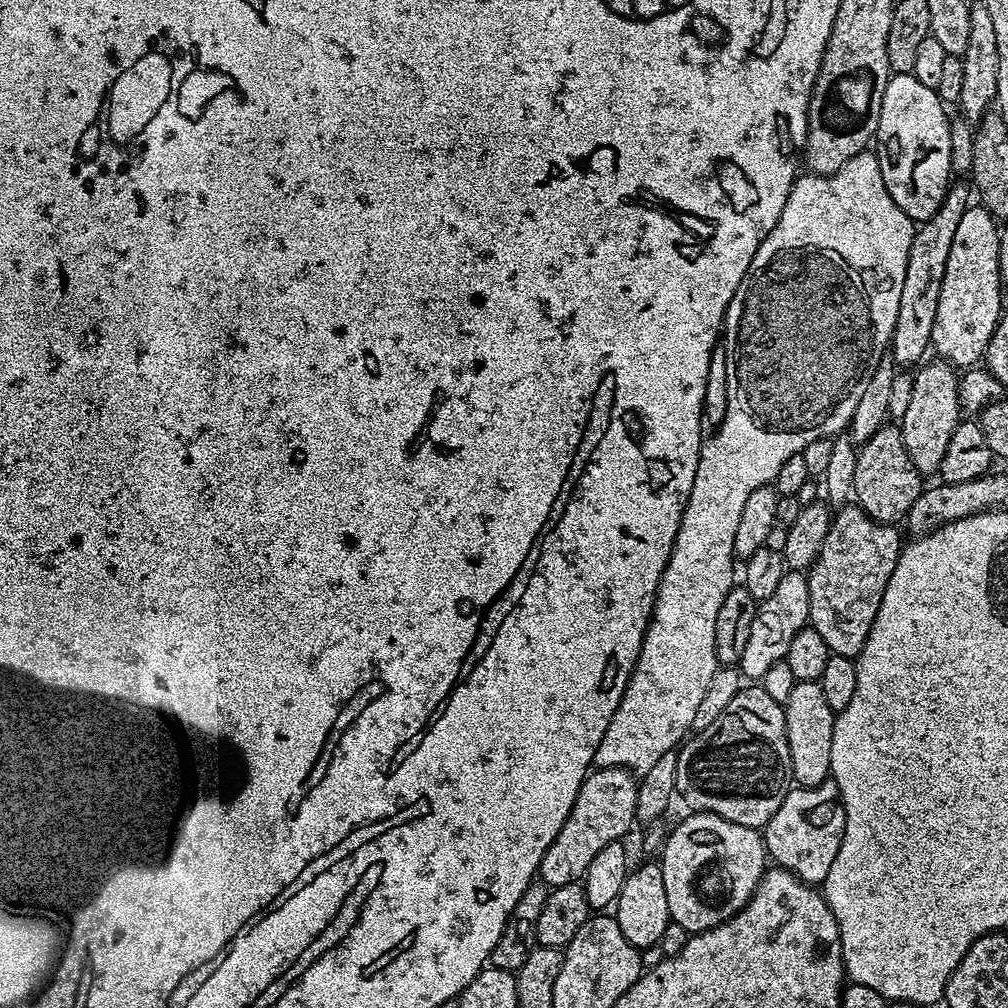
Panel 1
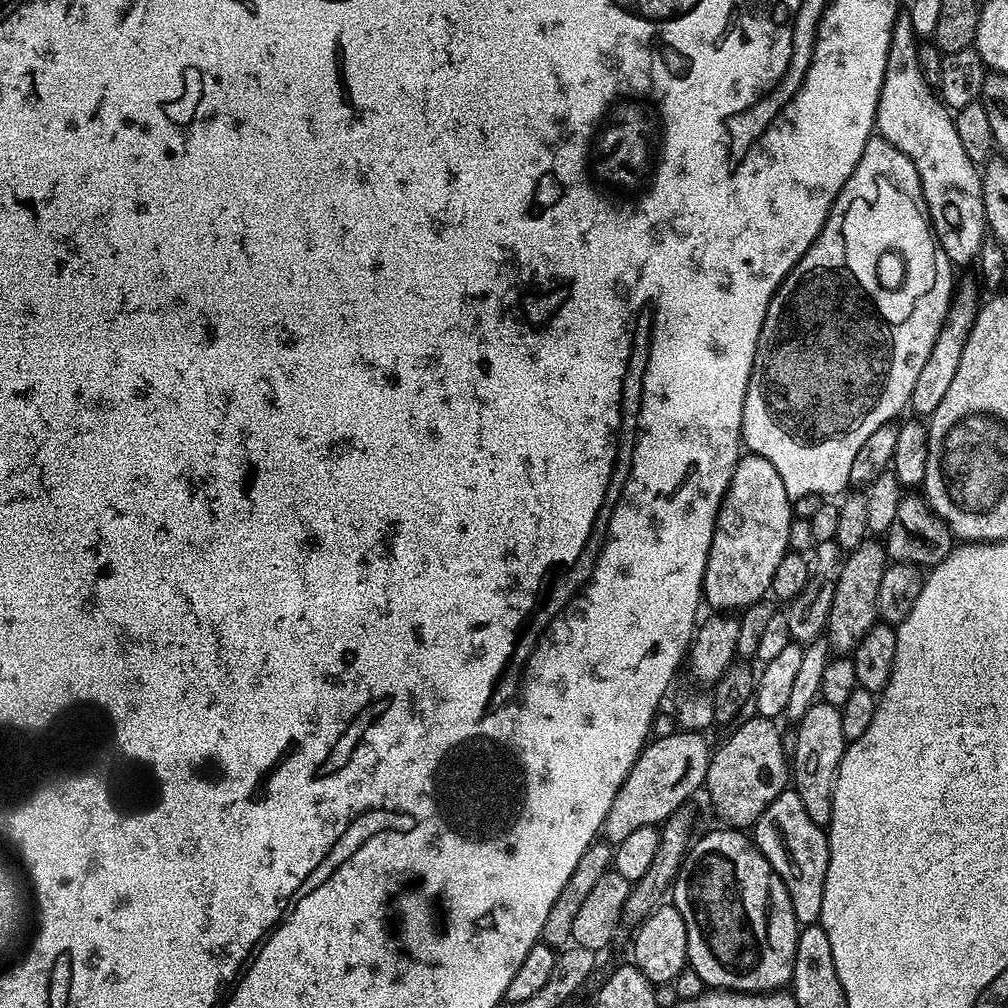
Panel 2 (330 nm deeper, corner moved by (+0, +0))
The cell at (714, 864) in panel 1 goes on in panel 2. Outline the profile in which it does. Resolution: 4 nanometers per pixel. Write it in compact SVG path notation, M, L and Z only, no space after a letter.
M720 828L717 832L710 832L702 837L700 841L693 843L687 849L683 863L676 873L676 879L670 888L671 903L676 905L678 914L682 914L682 922L686 922L686 942L688 943L688 962L702 978L702 982L709 989L723 990L726 992L747 992L749 994L769 994L783 989L790 980L790 968L787 963L780 964L775 968L772 965L772 955L776 952L776 891L779 893L784 887L782 878L770 866L770 862L764 857L760 849L756 847L751 839L748 840L740 832L732 828Z

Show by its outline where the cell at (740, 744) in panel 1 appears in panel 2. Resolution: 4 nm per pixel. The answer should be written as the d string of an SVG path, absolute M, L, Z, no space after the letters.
M759 714L751 719L737 723L731 729L728 741L713 751L712 760L708 763L707 791L712 791L712 800L716 804L725 804L728 808L756 808L763 810L778 794L785 791L790 784L790 762L786 757L786 744L776 729L775 719Z

